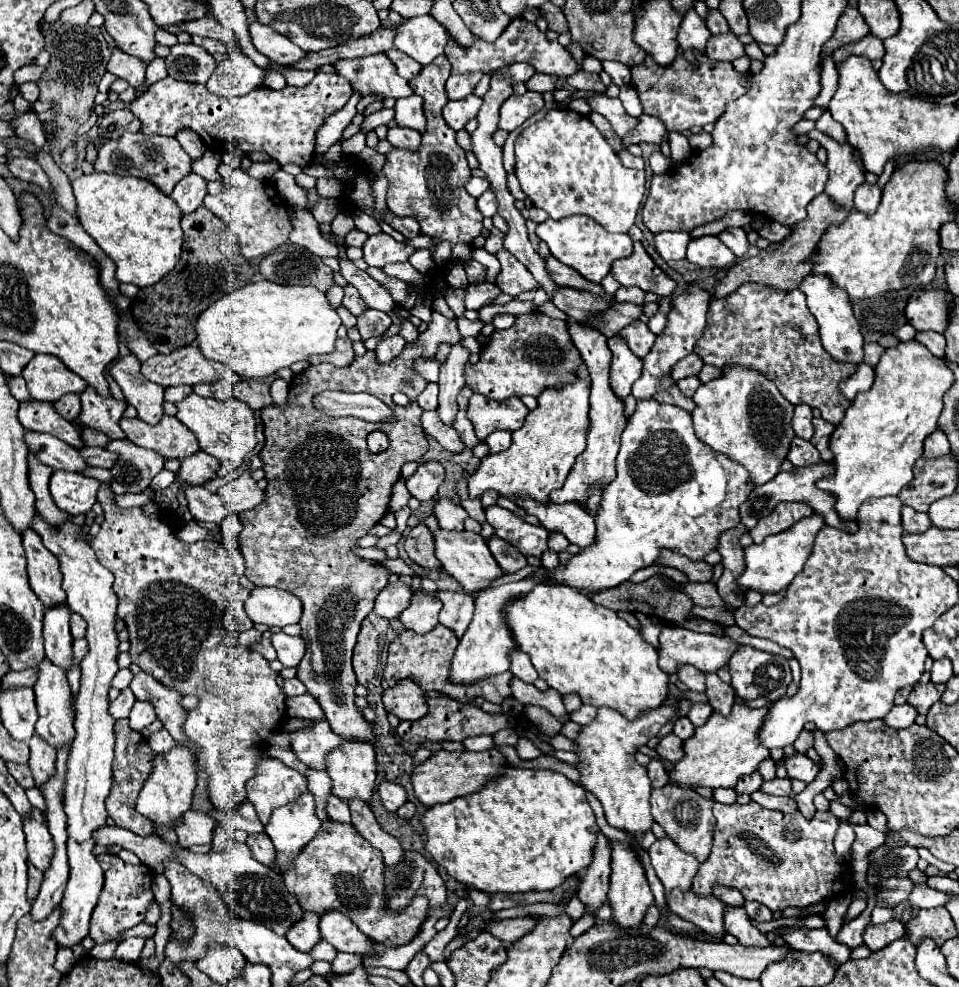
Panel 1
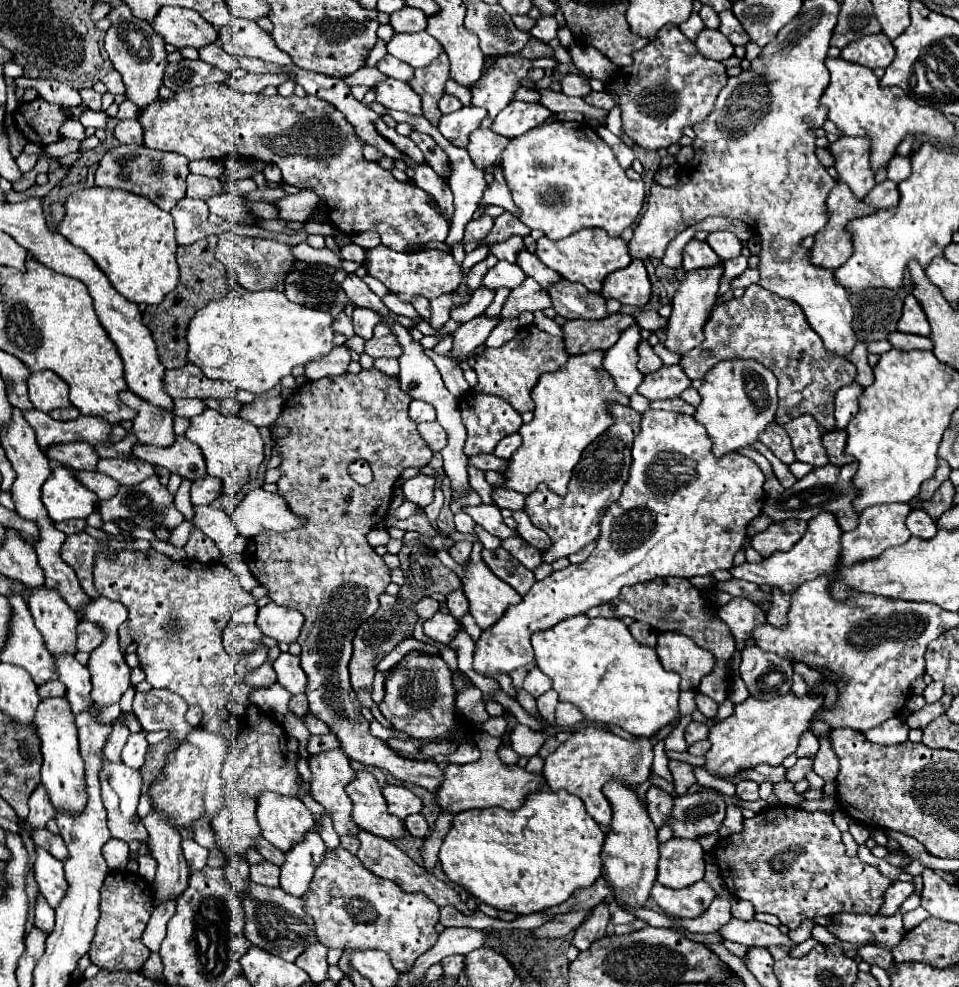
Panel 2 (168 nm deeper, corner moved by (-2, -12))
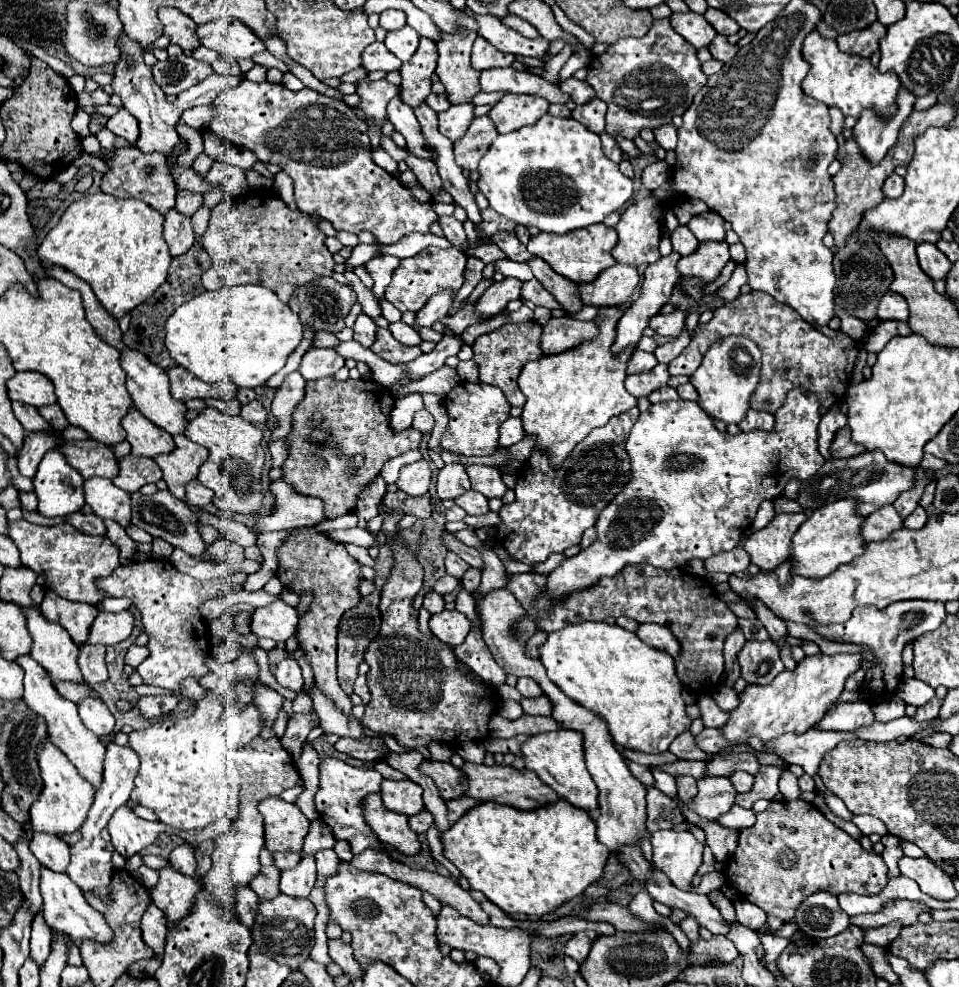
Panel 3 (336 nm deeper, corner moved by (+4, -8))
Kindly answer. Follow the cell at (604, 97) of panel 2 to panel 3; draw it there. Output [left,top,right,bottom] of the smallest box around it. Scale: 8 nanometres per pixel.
[573,98,605,134]

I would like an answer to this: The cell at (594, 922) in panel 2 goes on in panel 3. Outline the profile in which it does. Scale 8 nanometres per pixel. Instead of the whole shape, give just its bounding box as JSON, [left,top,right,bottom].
[565,930,597,962]

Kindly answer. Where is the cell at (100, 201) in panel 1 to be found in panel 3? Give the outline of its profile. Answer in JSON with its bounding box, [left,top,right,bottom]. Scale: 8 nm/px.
[37,192,171,318]

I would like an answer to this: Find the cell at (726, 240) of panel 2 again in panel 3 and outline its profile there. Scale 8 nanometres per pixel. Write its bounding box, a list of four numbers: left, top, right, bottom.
[687,210,725,242]

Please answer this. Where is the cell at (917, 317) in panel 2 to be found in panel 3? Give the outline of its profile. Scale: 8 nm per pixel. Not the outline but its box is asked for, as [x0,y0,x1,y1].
[877,292,909,322]

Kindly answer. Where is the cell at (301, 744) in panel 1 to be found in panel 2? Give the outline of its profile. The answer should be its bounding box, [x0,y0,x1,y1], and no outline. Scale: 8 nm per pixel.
[309,748,361,836]

